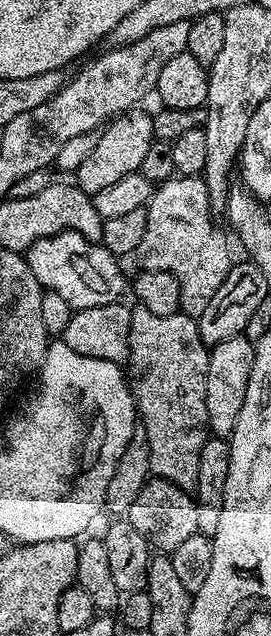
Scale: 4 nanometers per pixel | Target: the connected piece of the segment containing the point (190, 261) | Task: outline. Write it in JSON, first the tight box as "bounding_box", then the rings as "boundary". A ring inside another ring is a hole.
{"bounding_box":[137,176,233,319],"boundary":[[[172,176],[154,187],[146,207],[147,223],[137,251],[138,265],[144,271],[171,273],[179,282],[182,313],[198,319],[217,288],[225,284],[233,265],[227,238],[211,219],[207,183],[199,176]]]}

